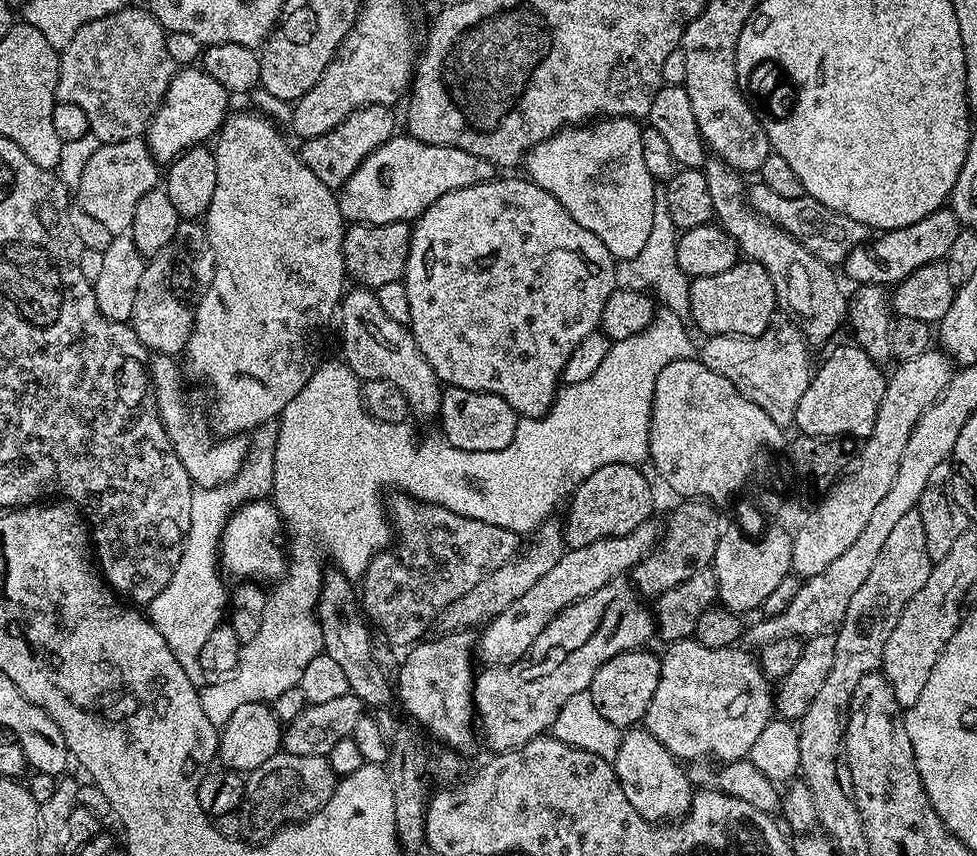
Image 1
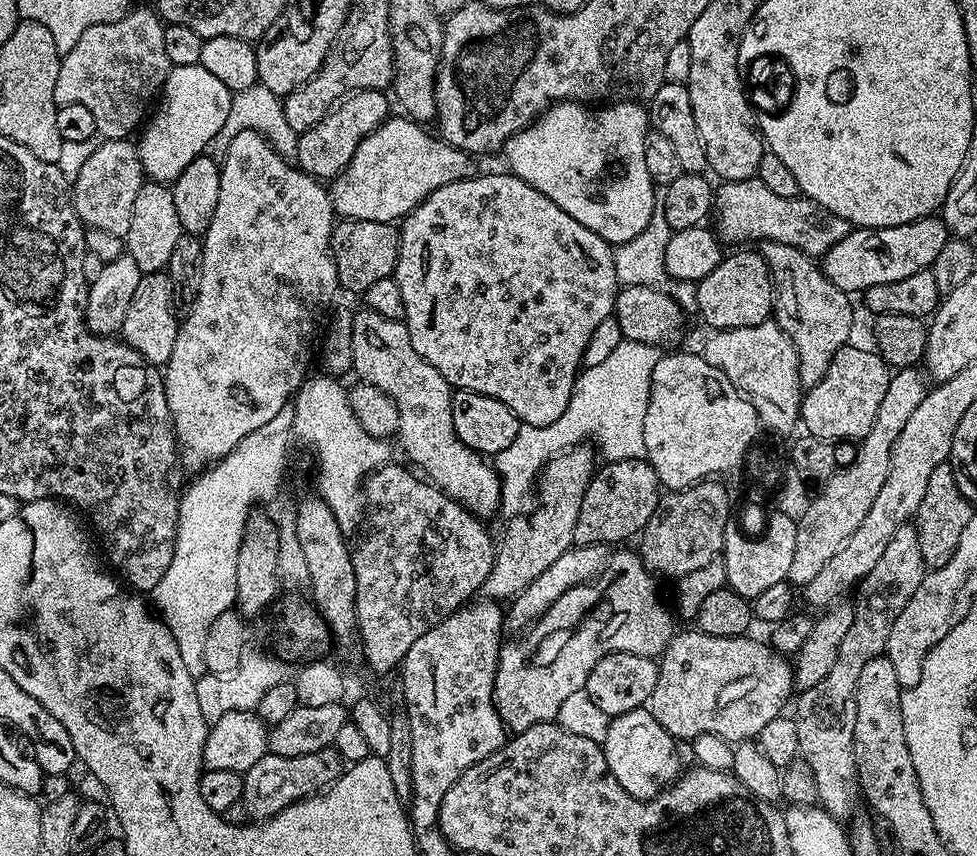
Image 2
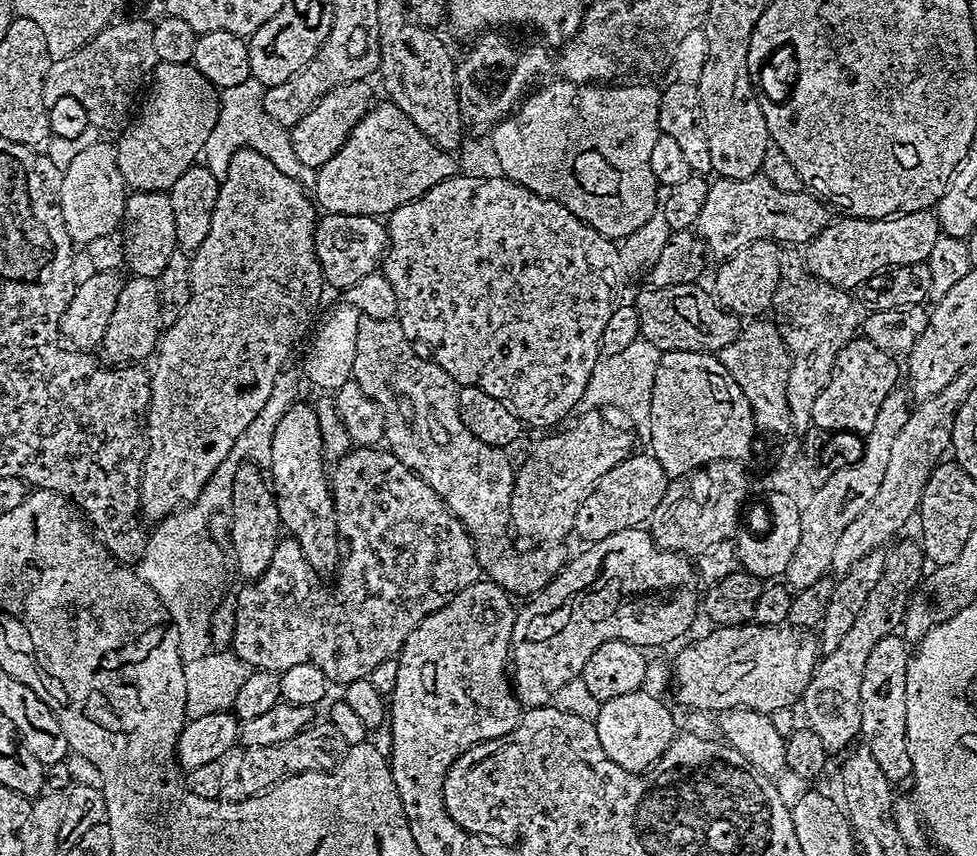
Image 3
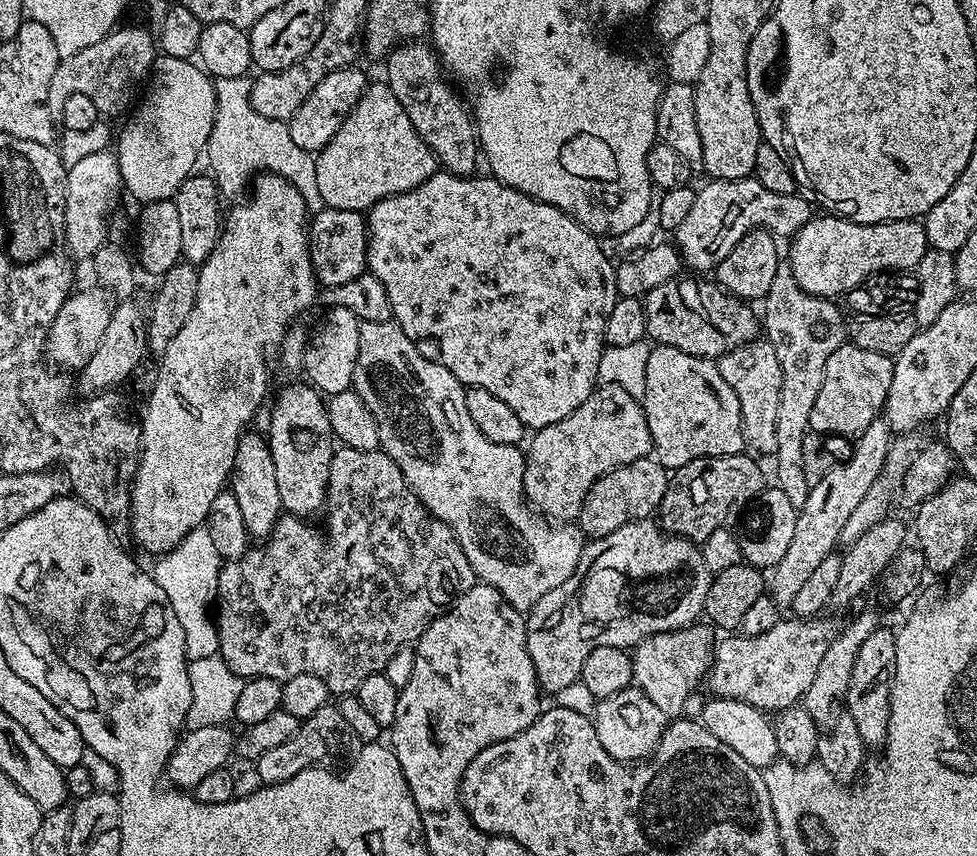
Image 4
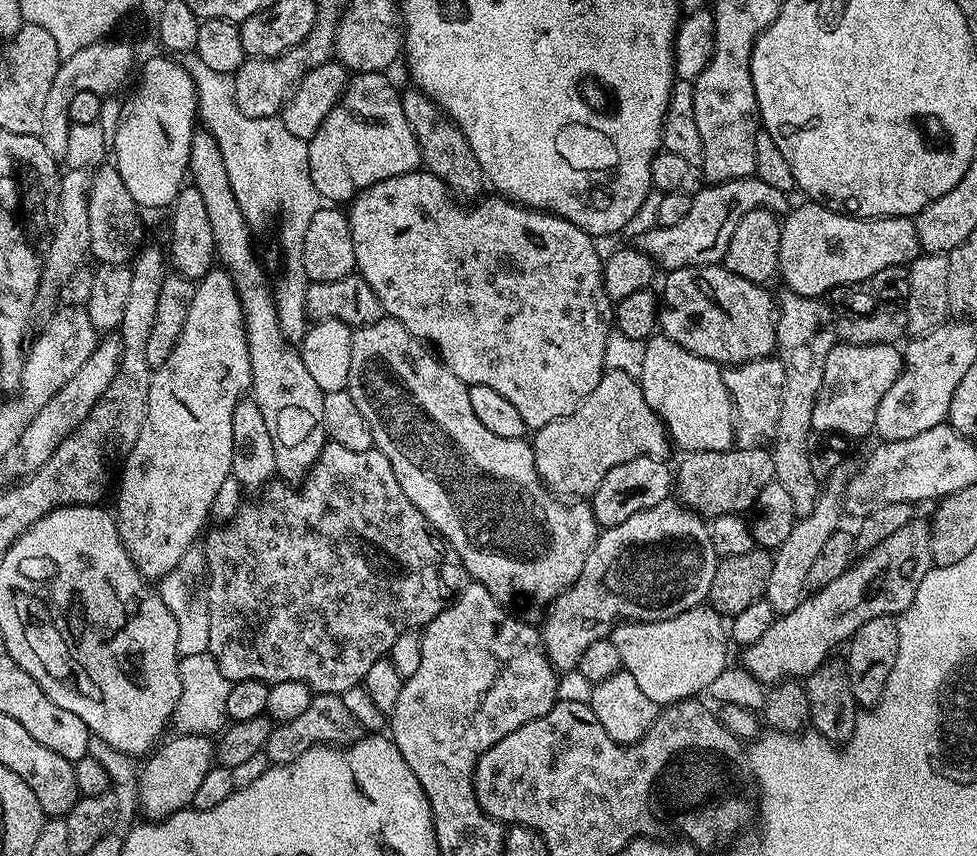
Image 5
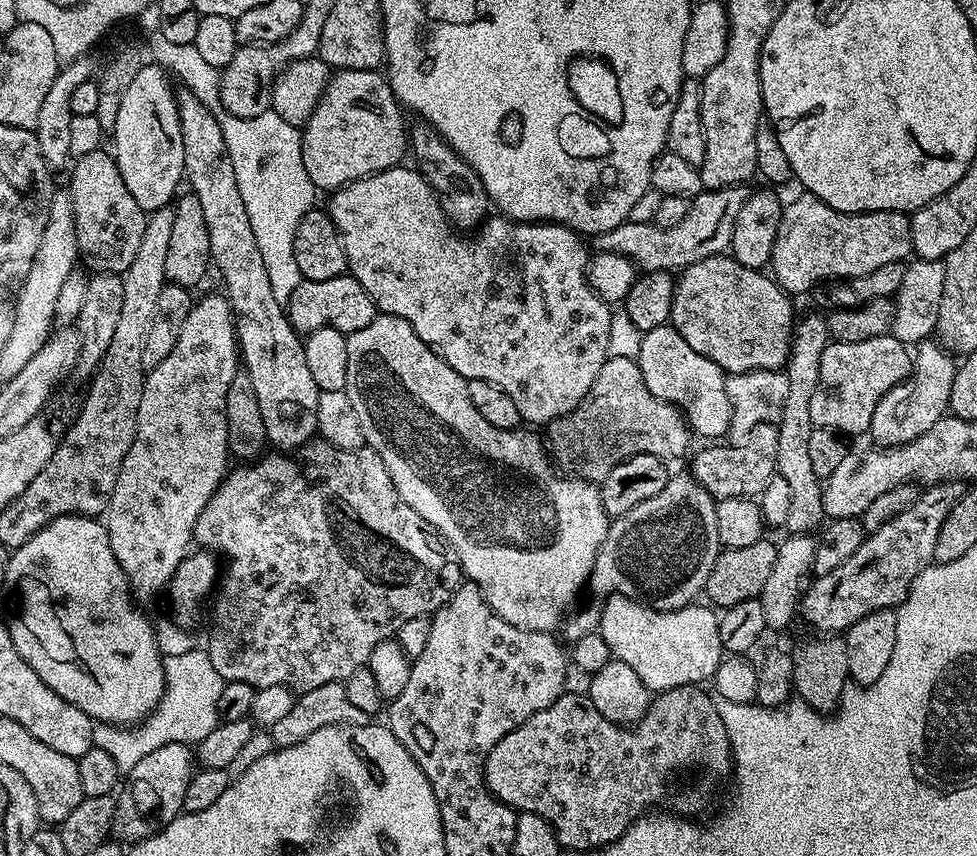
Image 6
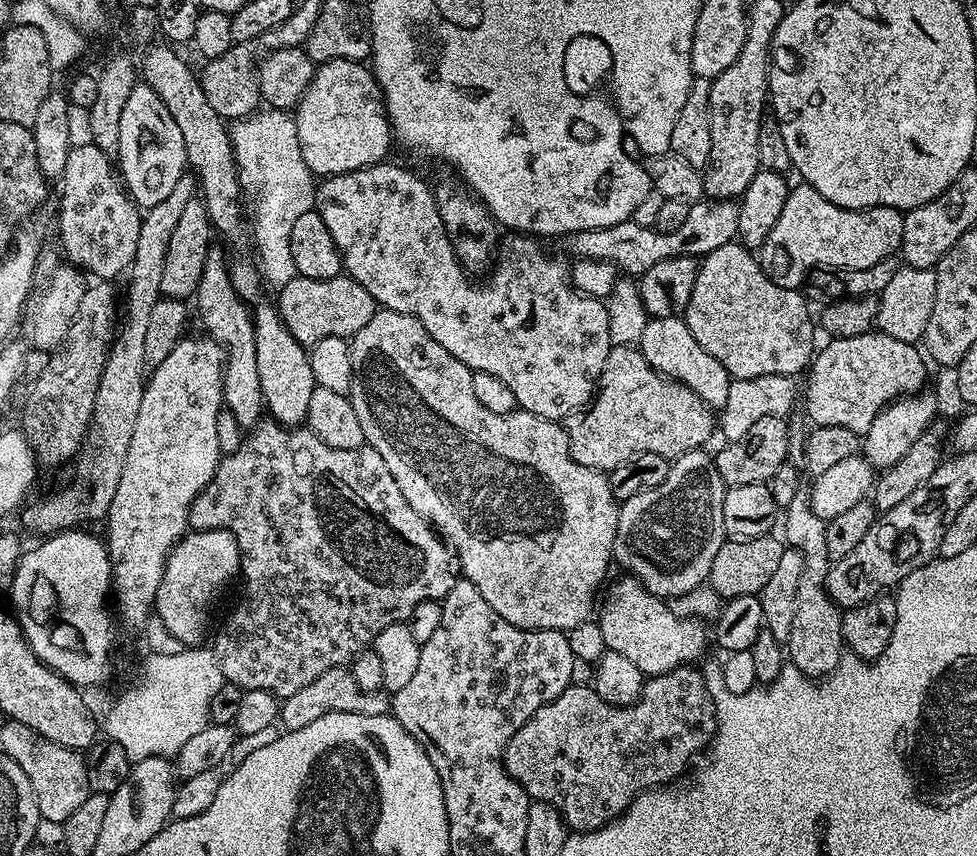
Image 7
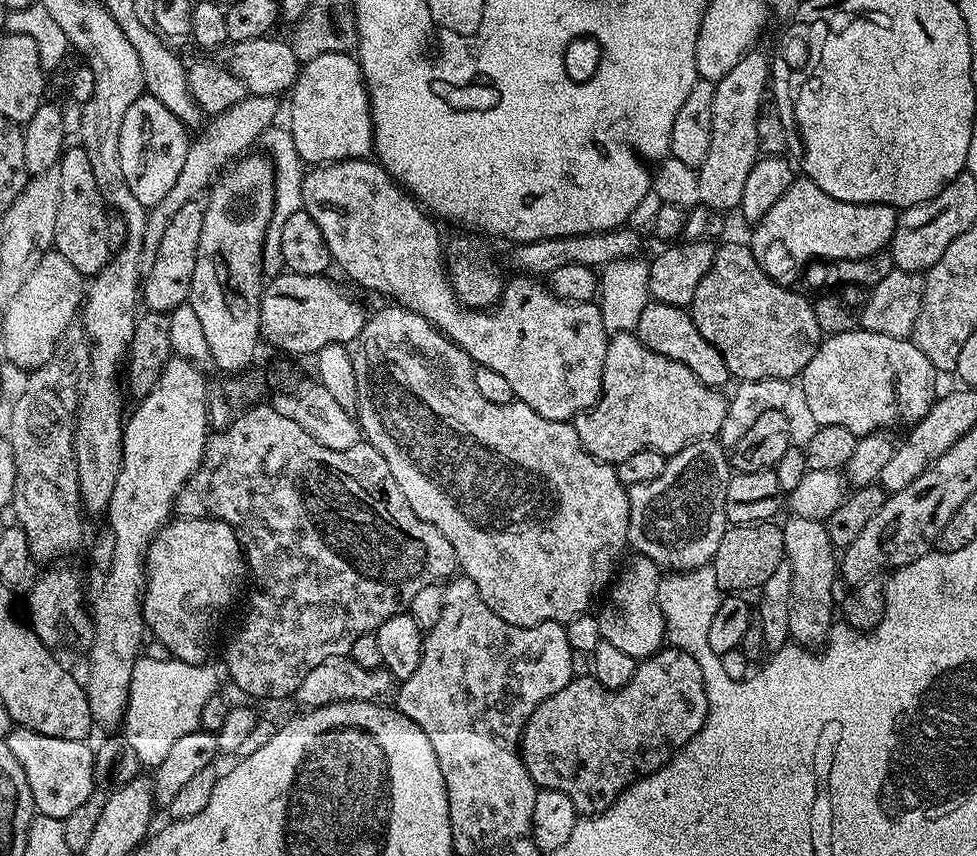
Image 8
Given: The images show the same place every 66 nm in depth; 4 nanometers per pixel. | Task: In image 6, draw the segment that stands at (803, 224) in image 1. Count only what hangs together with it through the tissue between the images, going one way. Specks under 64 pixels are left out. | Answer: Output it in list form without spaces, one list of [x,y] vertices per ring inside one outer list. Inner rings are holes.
[[[744,186],[701,190],[691,197],[690,210],[686,213],[686,218],[678,222],[678,226],[663,228],[655,222],[634,222],[627,219],[623,224],[614,226],[614,230],[595,233],[590,244],[598,252],[629,256],[641,273],[675,273],[688,268],[694,262],[702,262],[702,258],[721,255],[731,245],[734,221],[738,218],[742,202],[746,202],[748,194],[749,189]]]

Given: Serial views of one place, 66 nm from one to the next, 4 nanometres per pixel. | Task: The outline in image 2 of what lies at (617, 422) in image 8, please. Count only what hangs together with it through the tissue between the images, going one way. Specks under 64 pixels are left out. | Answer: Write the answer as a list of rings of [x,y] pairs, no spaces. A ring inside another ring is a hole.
[[[573,446],[558,456],[553,456],[544,465],[538,477],[540,501],[532,513],[521,514],[509,519],[508,533],[504,541],[499,541],[496,560],[492,563],[482,592],[489,600],[508,602],[516,597],[542,570],[547,570],[562,554],[566,554],[574,544],[574,526],[578,526],[578,510],[582,510],[582,498],[586,486],[592,479],[594,463],[588,446]]]

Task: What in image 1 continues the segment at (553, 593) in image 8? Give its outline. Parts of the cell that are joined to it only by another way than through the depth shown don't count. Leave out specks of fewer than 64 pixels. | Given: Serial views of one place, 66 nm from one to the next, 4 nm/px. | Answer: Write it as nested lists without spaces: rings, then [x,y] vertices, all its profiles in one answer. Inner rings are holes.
[[[363,286],[349,287],[341,299],[338,309],[338,320],[339,316],[340,340],[344,343],[342,359],[348,365],[349,370],[354,375],[359,376],[361,381],[385,380],[394,386],[398,386],[398,390],[402,390],[402,394],[406,398],[413,417],[435,417],[440,411],[441,381],[436,379],[430,362],[426,362],[426,358],[418,350],[411,331],[405,325],[394,322],[394,318],[386,318],[386,310],[382,310],[380,299],[377,298],[375,291]]]

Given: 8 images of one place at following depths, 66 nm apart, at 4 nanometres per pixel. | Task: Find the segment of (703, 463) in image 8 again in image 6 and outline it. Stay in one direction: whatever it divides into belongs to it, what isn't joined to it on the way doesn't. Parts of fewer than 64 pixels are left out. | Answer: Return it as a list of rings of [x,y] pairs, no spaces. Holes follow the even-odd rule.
[[[673,475],[662,486],[662,494],[638,502],[634,510],[626,510],[609,523],[606,542],[592,567],[590,592],[592,588],[599,598],[620,593],[639,598],[659,611],[676,612],[704,592],[720,551],[716,500],[695,476]]]

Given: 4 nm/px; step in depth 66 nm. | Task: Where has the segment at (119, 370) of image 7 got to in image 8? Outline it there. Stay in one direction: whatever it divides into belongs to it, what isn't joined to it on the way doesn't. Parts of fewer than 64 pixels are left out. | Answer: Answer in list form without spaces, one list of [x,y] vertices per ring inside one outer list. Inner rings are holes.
[[[245,95],[242,102],[230,106],[222,114],[211,117],[203,127],[204,137],[201,140],[193,139],[188,145],[186,162],[182,162],[182,171],[174,181],[174,186],[170,186],[170,194],[162,198],[162,202],[151,205],[147,209],[146,230],[144,231],[143,255],[148,258],[155,257],[158,246],[162,242],[162,234],[166,234],[166,226],[170,226],[170,221],[186,202],[200,200],[212,187],[221,171],[227,169],[237,158],[243,157],[249,151],[252,143],[259,141],[264,133],[277,123],[276,115],[280,108],[277,97],[274,96],[254,96]]]

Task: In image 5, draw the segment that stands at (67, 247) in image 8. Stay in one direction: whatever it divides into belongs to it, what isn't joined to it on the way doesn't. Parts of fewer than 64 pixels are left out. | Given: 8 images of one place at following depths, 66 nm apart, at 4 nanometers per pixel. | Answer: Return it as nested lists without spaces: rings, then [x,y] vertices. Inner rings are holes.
[[[100,166],[91,173],[88,186],[88,217],[90,218],[91,259],[100,264],[127,265],[142,247],[144,224],[140,221],[141,209],[130,198],[130,190],[122,183],[115,166]]]

